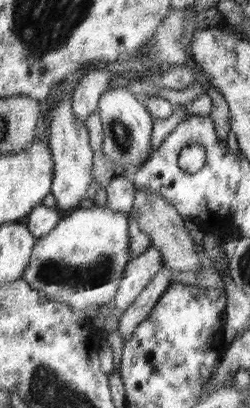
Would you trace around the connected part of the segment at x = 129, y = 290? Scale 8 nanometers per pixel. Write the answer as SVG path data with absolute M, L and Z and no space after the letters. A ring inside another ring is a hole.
M153 245L149 250L129 261L125 269L125 278L117 291L117 297L112 302L117 309L125 312L137 299L156 274L165 267L162 254Z

